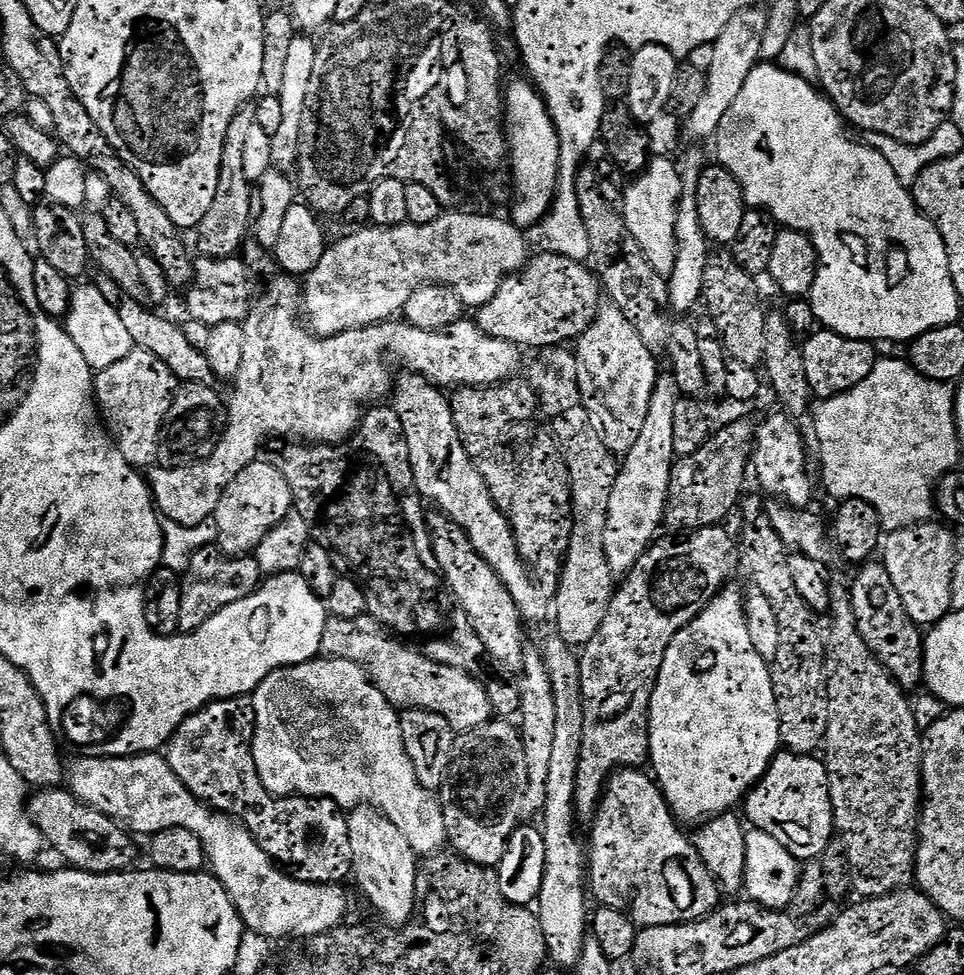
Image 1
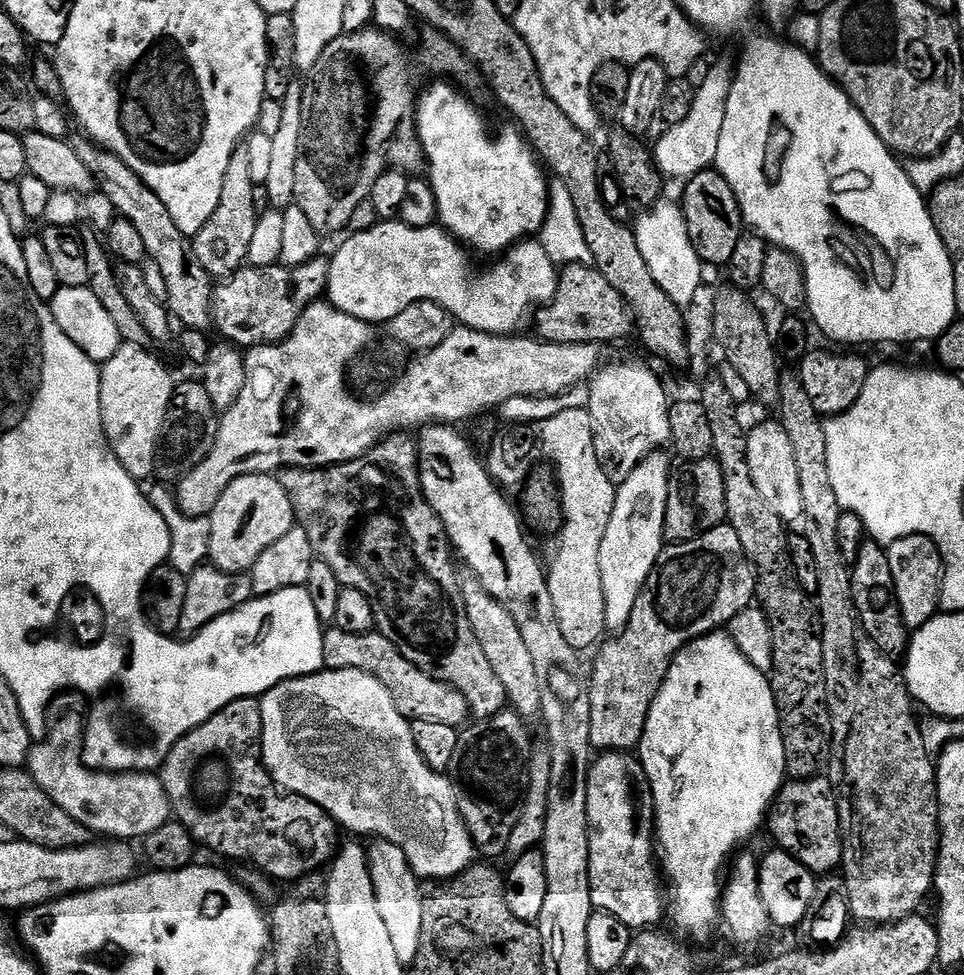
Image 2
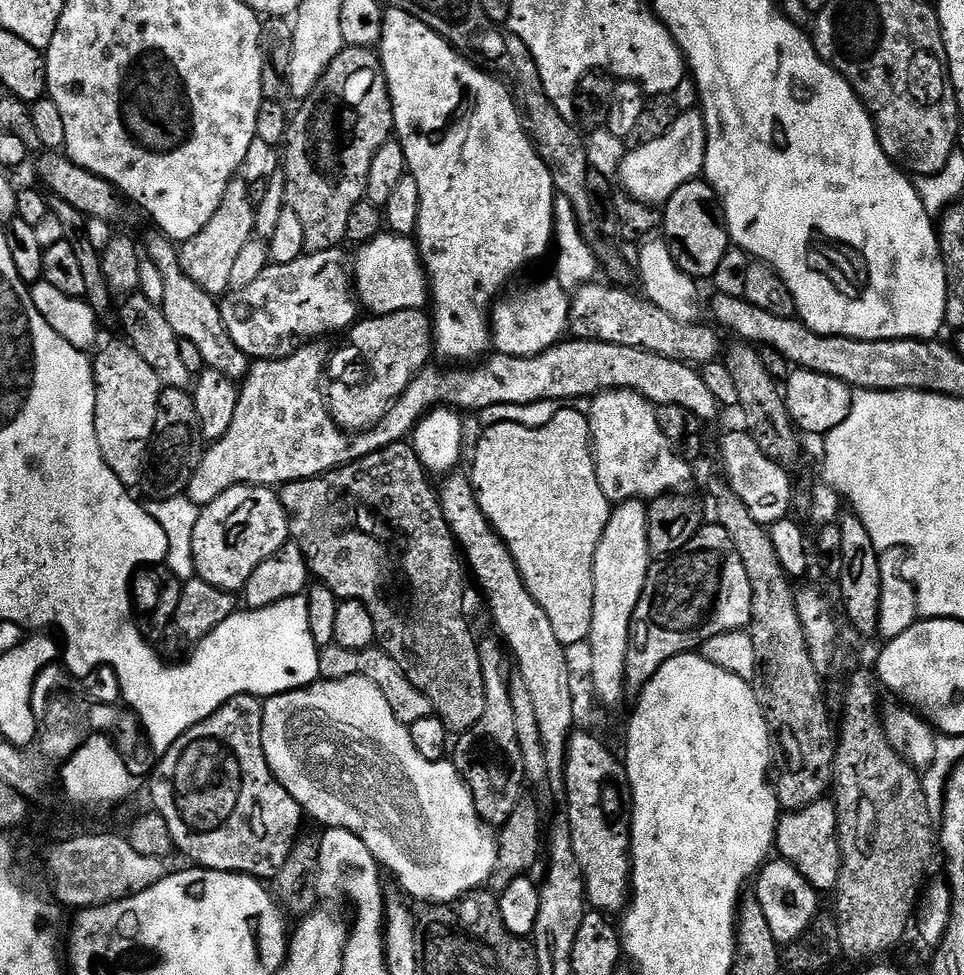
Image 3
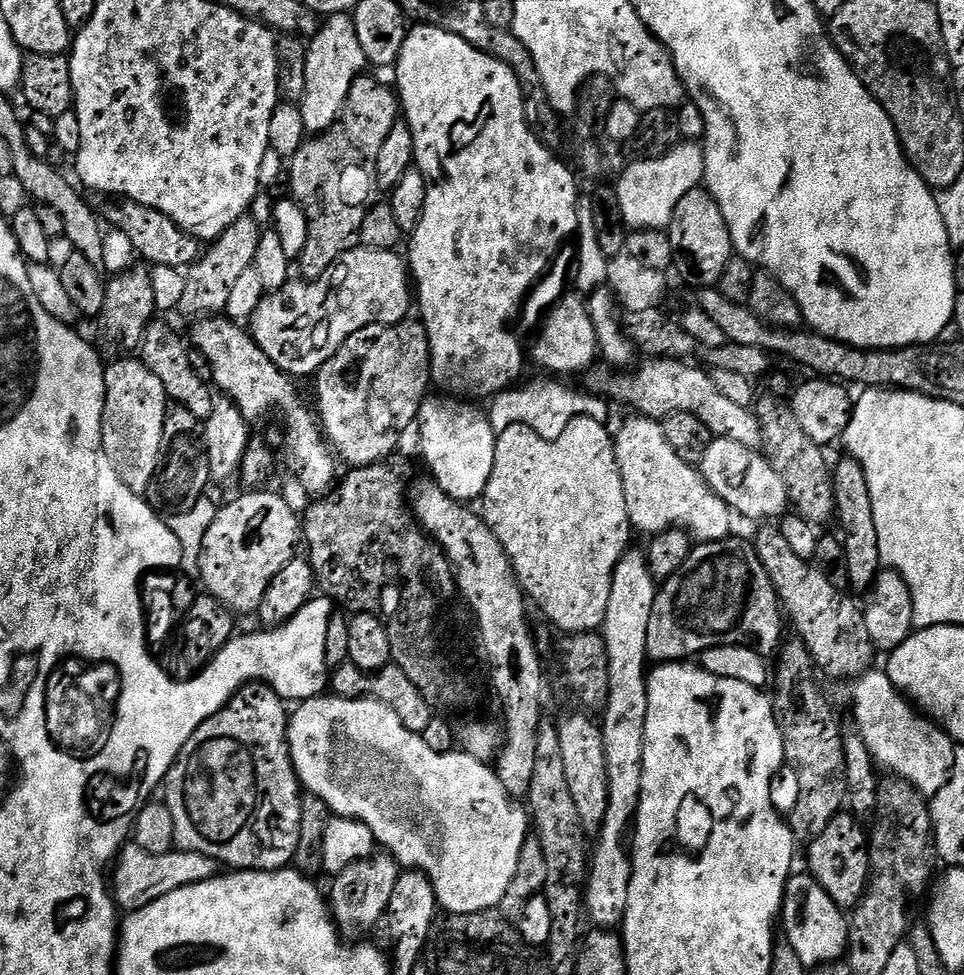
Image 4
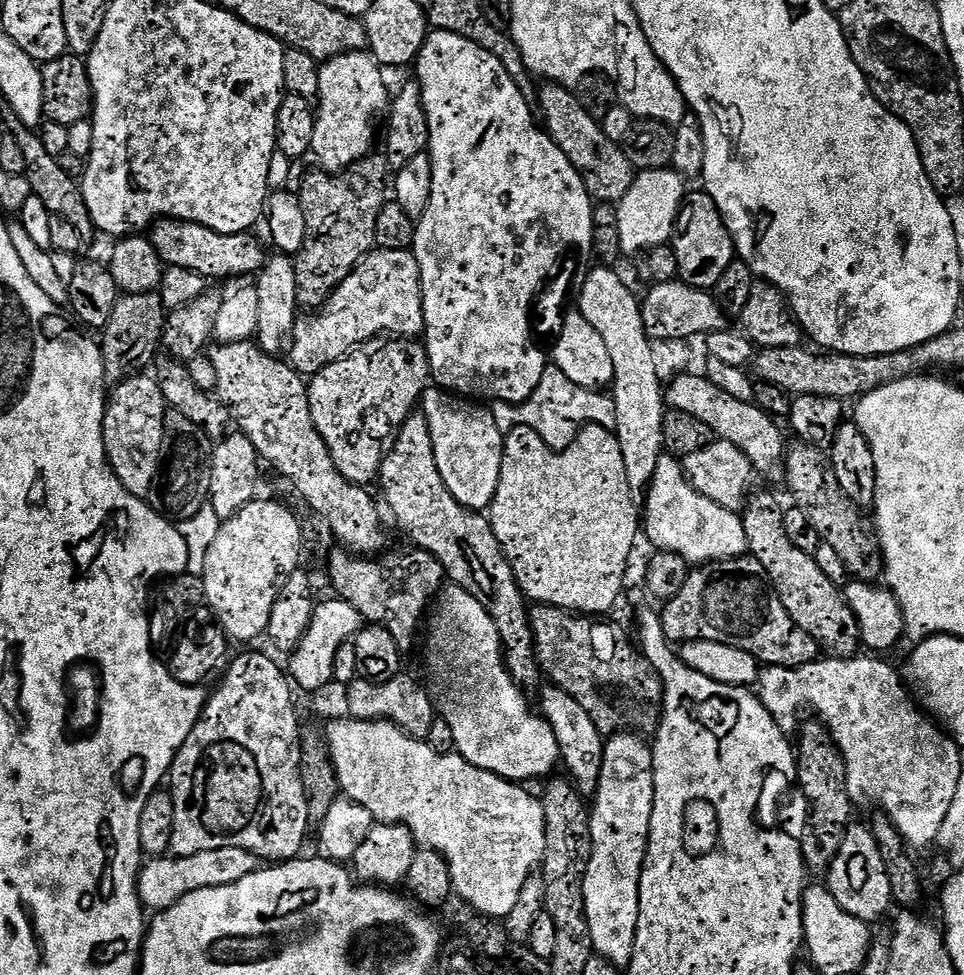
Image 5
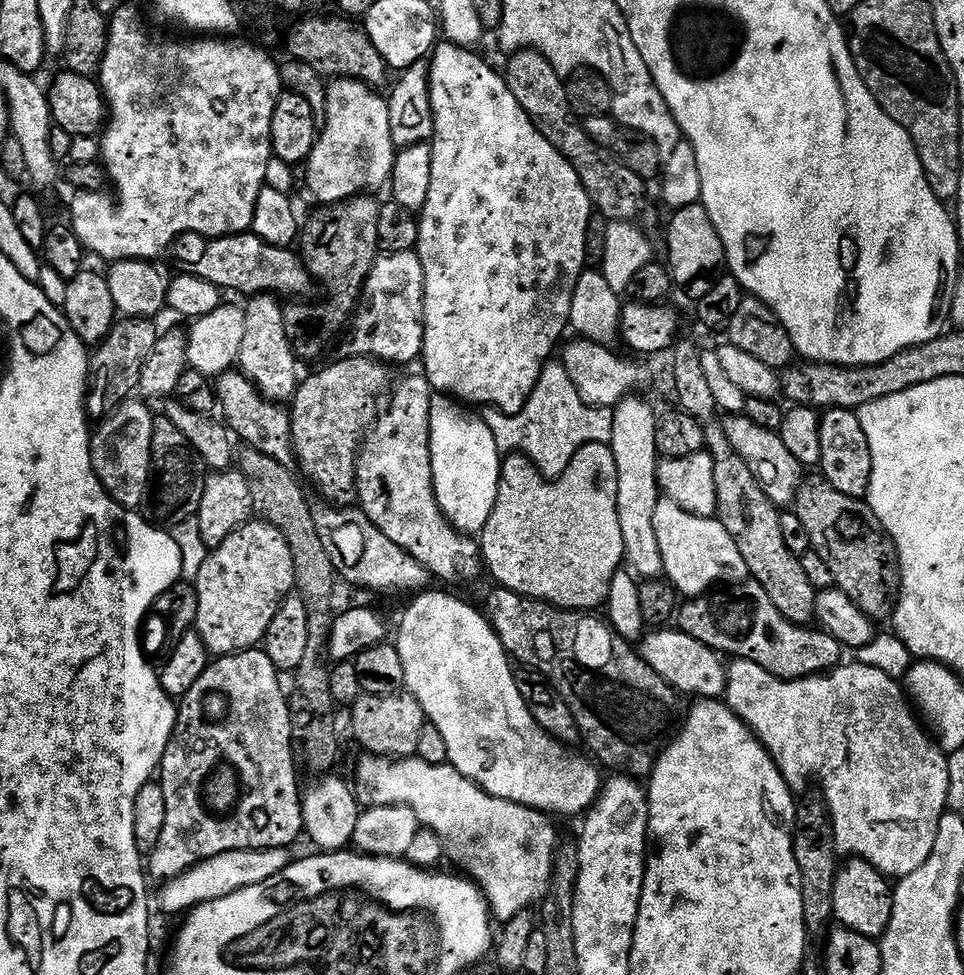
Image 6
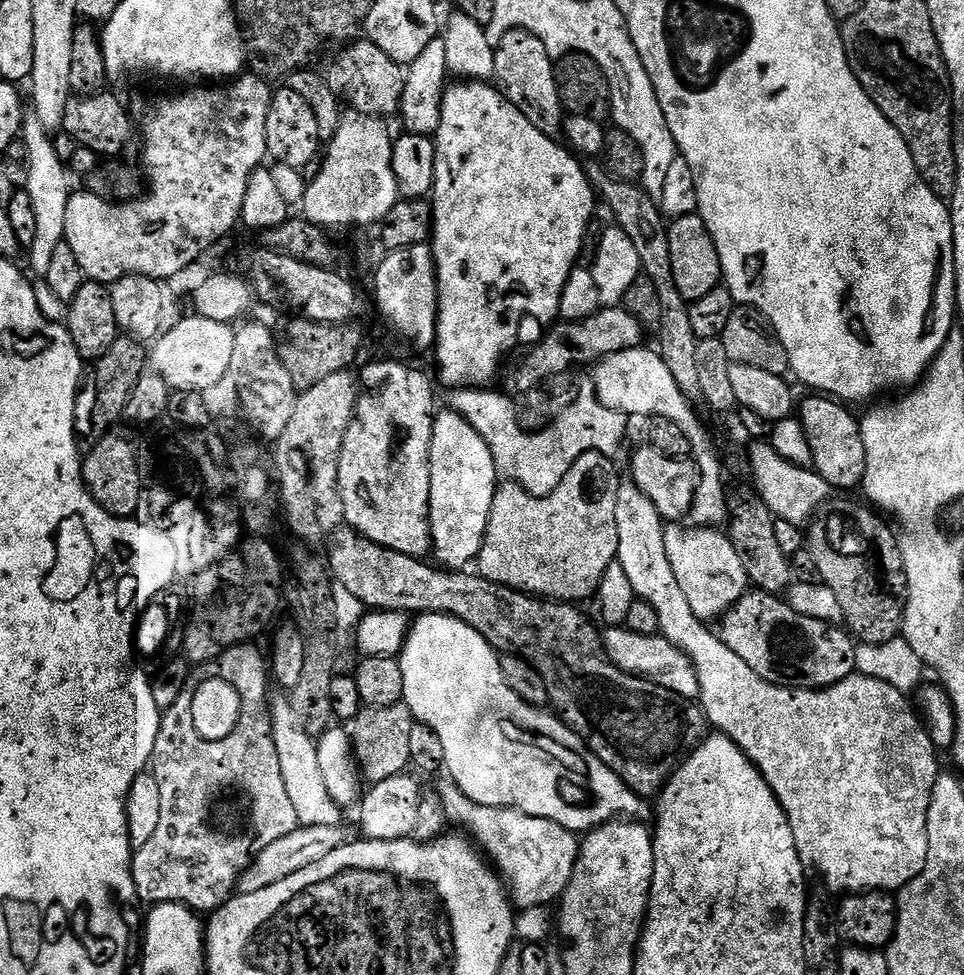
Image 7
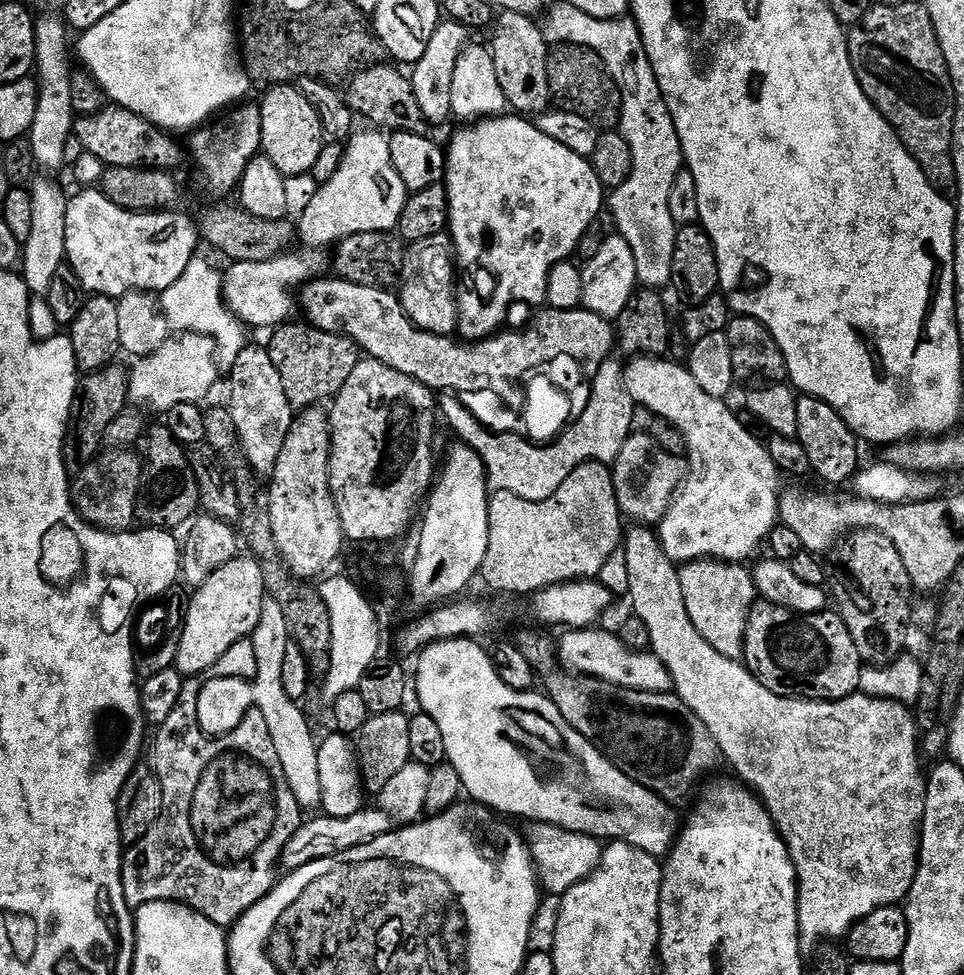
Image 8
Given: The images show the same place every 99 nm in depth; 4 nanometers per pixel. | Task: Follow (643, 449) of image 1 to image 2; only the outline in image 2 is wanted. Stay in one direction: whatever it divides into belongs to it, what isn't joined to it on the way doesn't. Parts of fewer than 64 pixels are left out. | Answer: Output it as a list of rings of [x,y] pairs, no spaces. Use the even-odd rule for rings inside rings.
[[[657,450],[643,459],[626,478],[617,485],[614,513],[602,538],[600,573],[602,594],[606,602],[606,630],[622,632],[633,613],[638,594],[650,570],[663,552],[665,516],[673,466],[665,451]]]

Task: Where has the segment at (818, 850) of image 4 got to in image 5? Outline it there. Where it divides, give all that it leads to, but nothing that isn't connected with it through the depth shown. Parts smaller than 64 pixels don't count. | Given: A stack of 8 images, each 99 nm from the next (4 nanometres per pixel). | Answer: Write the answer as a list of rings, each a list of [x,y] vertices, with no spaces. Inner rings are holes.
[[[860,823],[854,828],[849,827],[839,837],[840,845],[827,865],[826,887],[834,896],[834,902],[858,920],[873,922],[880,920],[893,907],[889,879],[886,876],[885,863],[879,854],[878,844],[871,836],[871,831]]]

